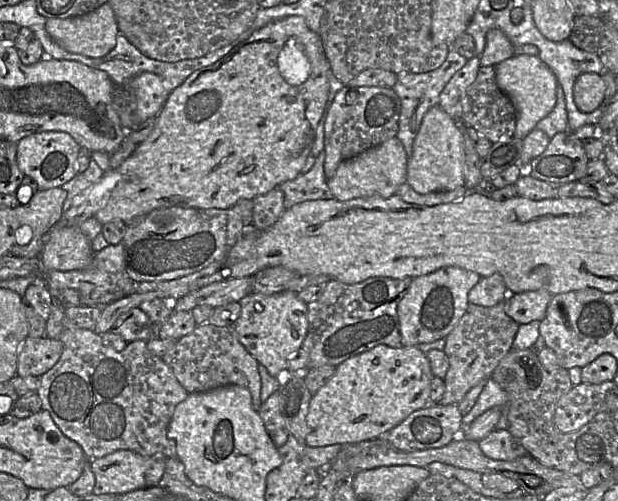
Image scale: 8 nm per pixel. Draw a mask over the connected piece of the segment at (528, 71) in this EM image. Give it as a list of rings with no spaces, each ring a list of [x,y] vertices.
[[[514,55],[494,67],[497,85],[511,99],[517,111],[515,136],[524,140],[539,121],[554,109],[558,80],[538,55]]]

